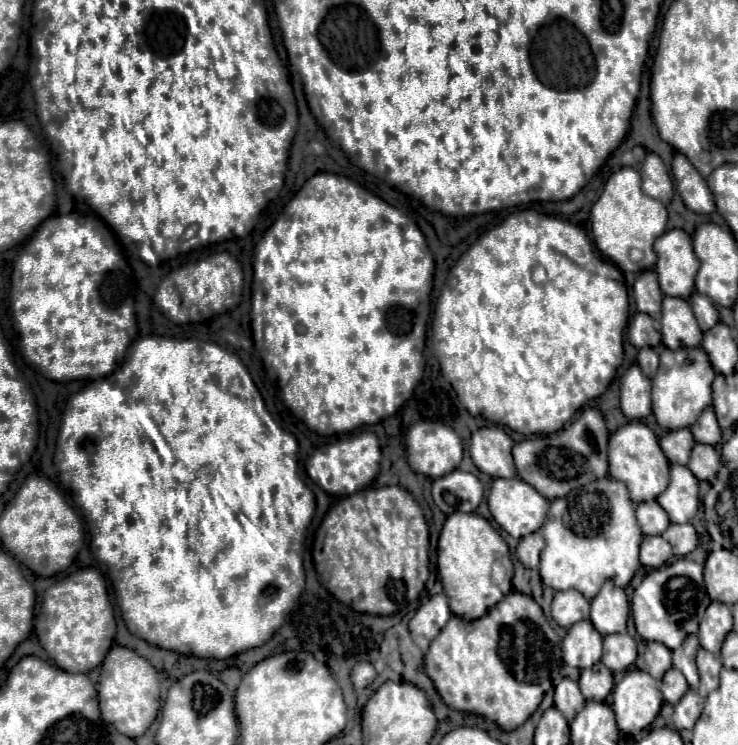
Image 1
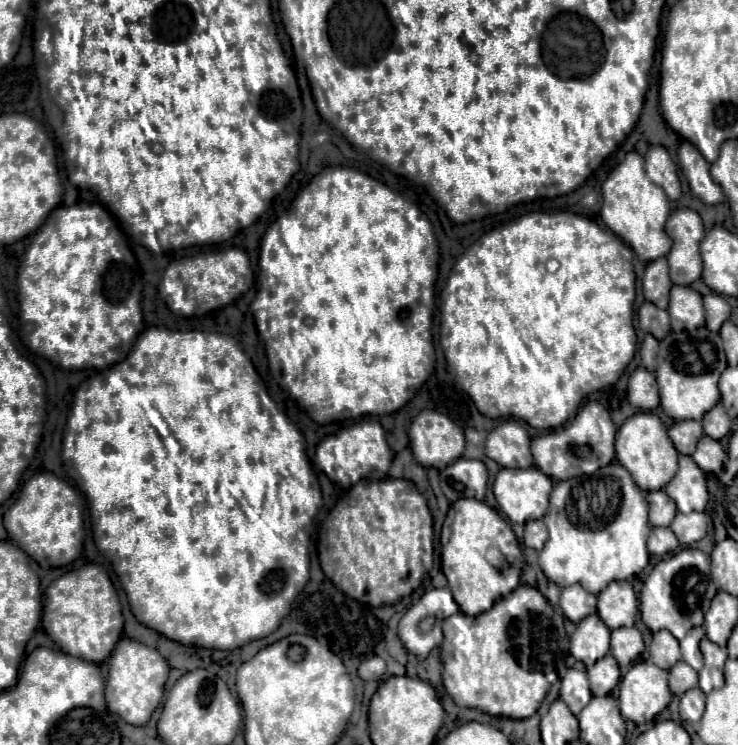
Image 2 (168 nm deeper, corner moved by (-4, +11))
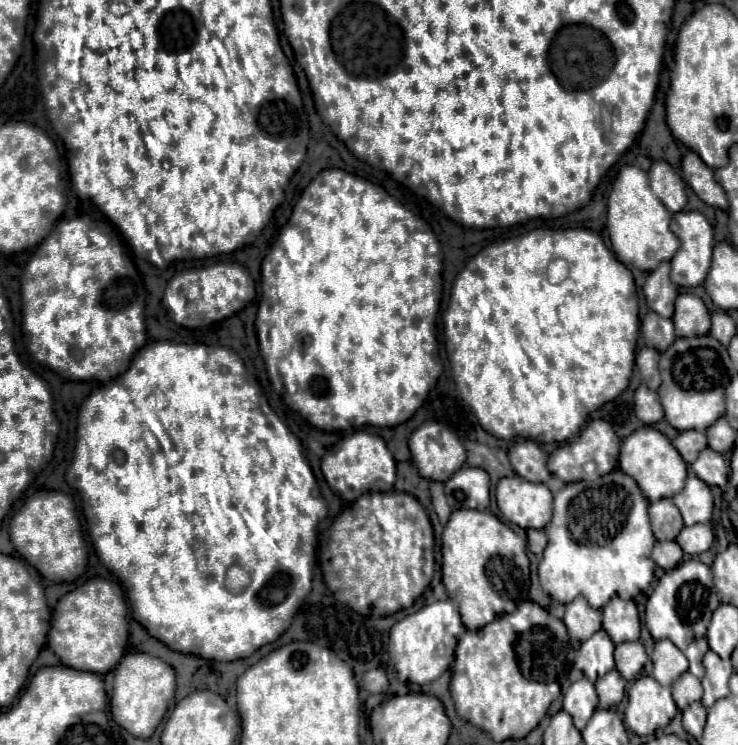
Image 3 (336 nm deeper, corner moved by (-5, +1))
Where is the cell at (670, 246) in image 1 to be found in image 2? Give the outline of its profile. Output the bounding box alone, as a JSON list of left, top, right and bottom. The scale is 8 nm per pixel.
[666,207,706,285]

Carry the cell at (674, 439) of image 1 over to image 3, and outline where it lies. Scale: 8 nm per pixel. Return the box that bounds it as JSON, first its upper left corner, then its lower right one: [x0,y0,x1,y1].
[673,431,707,463]

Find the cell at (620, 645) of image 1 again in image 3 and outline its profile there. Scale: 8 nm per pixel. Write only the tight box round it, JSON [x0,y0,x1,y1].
[615,641,647,679]

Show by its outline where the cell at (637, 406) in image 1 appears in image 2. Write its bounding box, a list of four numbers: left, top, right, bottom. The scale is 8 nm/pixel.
[628,367,658,409]

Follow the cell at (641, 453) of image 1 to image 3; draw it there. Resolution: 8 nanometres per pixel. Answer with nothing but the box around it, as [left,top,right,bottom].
[619,427,687,501]

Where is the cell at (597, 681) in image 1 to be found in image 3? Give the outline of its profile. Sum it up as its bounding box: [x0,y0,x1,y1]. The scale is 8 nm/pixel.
[595,669,625,709]

